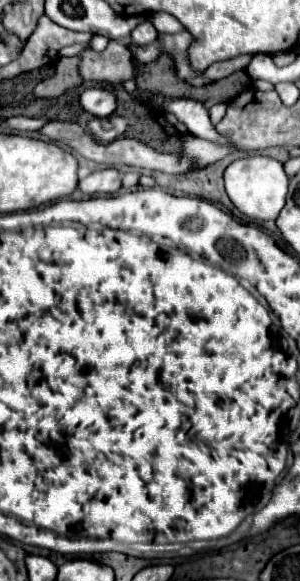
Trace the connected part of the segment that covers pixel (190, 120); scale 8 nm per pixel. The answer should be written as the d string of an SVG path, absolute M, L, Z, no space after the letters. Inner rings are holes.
M163 99L161 105L167 113L173 113L181 123L185 123L189 133L199 135L199 137L209 139L209 141L219 141L223 145L229 145L229 141L225 137L217 135L215 127L209 121L207 109L199 101L193 101L193 99Z

